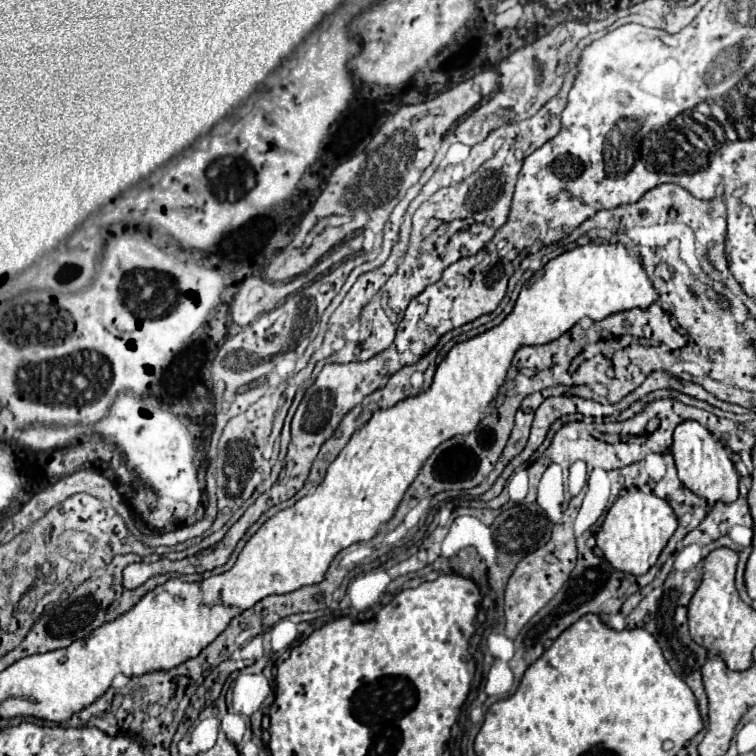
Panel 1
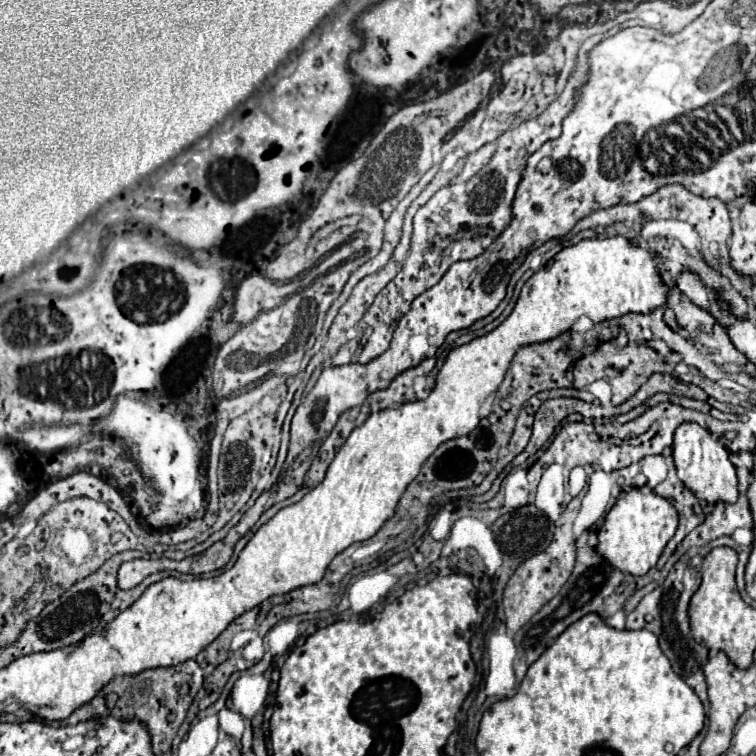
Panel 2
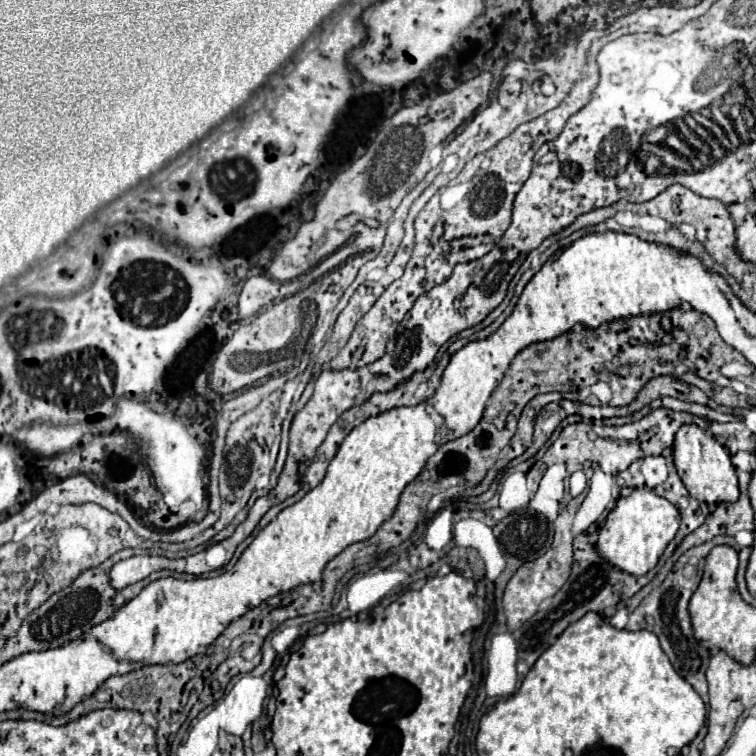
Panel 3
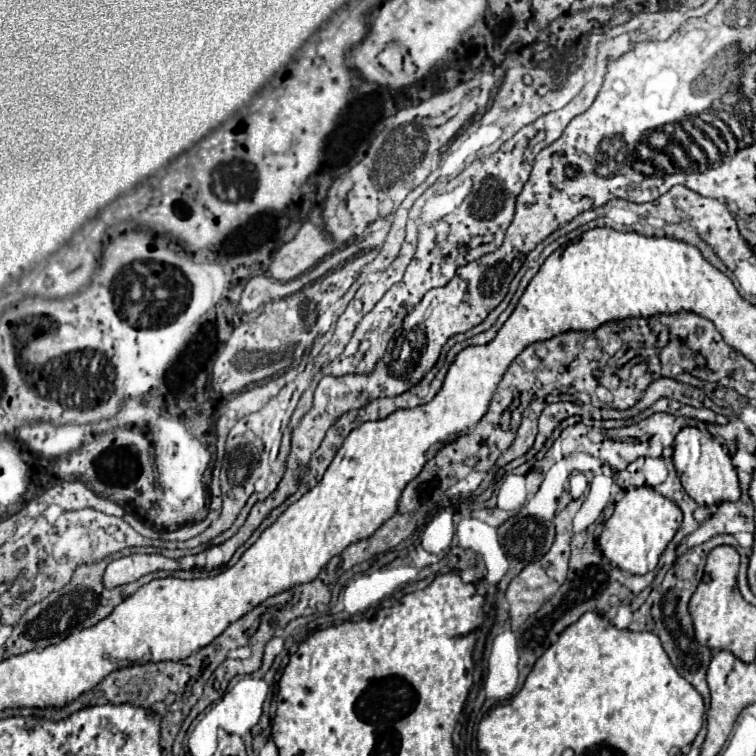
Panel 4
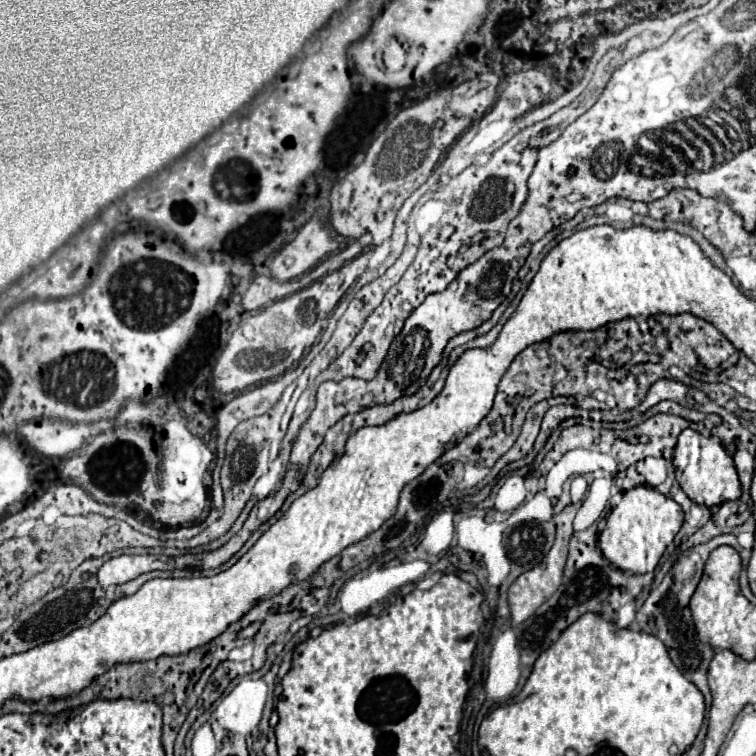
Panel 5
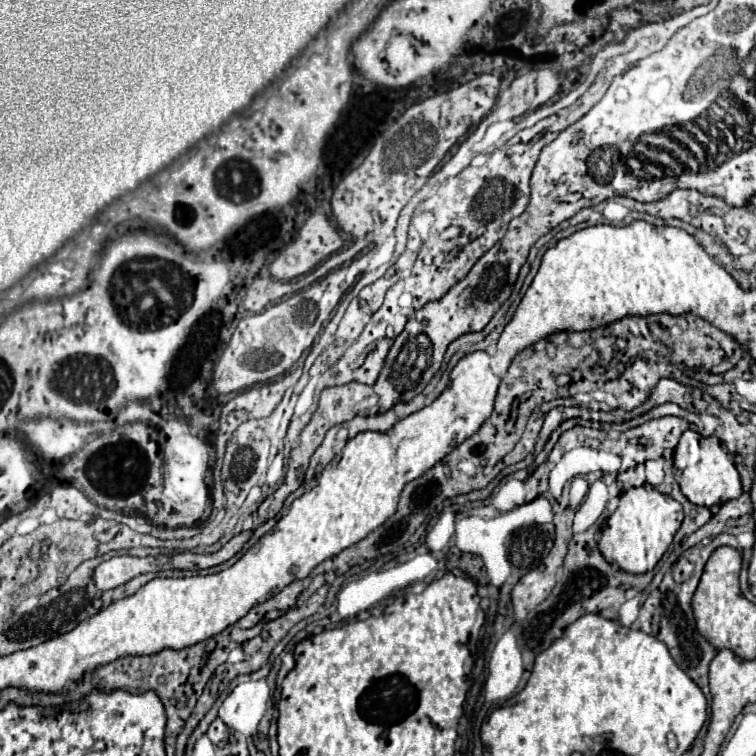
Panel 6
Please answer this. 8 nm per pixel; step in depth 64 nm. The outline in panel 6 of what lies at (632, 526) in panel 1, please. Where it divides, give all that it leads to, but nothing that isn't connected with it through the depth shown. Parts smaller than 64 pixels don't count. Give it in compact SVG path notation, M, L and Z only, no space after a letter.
M650 484L630 488L624 494L620 494L620 506L608 518L606 528L602 530L602 536L598 540L600 552L608 562L618 564L626 572L632 574L650 572L654 570L666 548L672 544L672 538L678 532L682 520L684 520L682 504L676 502L672 496L658 492Z

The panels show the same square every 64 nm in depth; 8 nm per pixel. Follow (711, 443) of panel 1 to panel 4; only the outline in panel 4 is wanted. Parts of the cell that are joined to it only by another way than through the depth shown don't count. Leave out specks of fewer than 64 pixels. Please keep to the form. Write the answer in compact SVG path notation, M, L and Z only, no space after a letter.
M682 428L674 442L674 466L680 476L680 482L686 490L686 494L696 500L698 504L720 504L720 502L736 502L740 498L740 486L736 468L732 466L730 454L722 448L722 444L710 436L708 432L702 432L698 428Z

